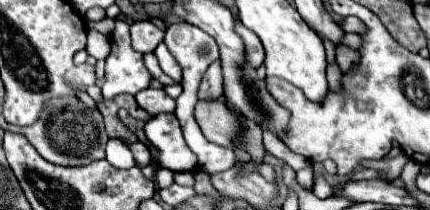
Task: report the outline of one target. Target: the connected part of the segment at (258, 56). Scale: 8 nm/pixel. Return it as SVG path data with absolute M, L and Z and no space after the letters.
M234 22L234 30L236 34L244 40L244 46L246 46L246 60L250 62L250 66L254 68L260 68L262 62L264 62L264 48L262 48L262 42L256 38L254 32L246 30L246 26L242 26L242 22Z

